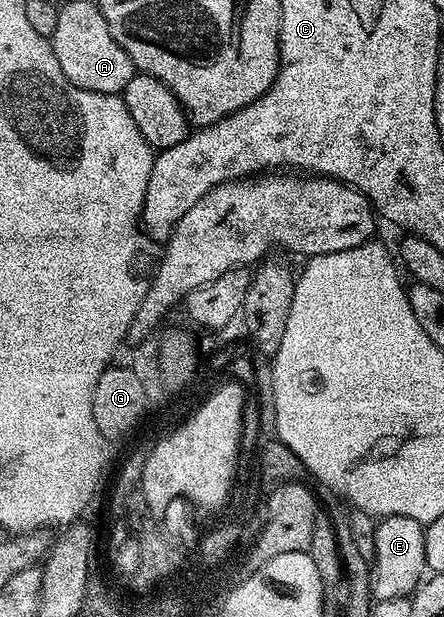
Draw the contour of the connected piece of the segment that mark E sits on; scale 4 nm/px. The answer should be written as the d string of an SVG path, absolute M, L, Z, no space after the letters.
M387 516L378 524L381 525L373 532L373 556L371 552L371 567L369 569L373 599L379 601L387 598L412 597L427 572L425 566L425 528L419 522L415 522L415 518L403 518L402 516Z

